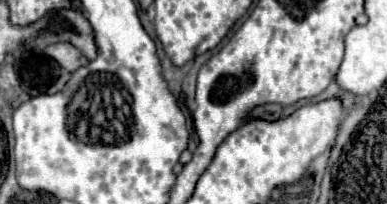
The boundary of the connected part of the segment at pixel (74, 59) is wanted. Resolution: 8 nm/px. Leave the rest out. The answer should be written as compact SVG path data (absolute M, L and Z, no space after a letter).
M61 41L57 45L47 45L45 53L49 57L53 57L67 71L77 71L79 67L83 67L87 63L87 59L83 57L83 53L77 47L65 43L65 41Z

